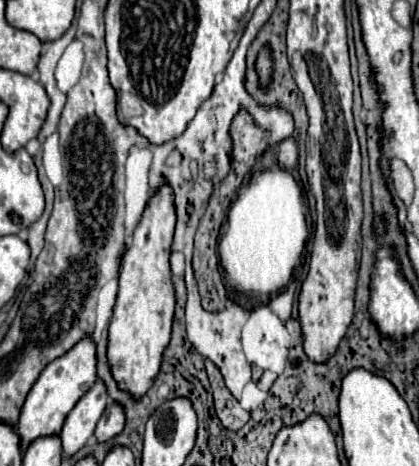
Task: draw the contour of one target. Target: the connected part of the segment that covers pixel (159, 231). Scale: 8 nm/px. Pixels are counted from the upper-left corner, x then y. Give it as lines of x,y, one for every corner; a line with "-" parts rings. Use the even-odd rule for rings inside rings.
163,183
149,199
137,229
133,243
123,255
119,273
119,295
109,325
109,349
107,357
111,371
121,389
127,389
133,397
141,397
153,383
161,367
163,351
171,337
171,321
175,311
175,287
171,281
169,253
175,229
175,203
169,183

